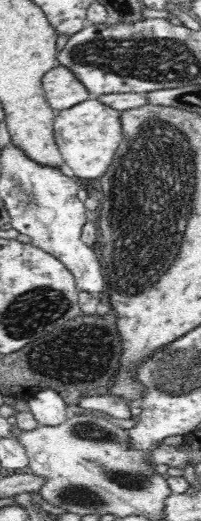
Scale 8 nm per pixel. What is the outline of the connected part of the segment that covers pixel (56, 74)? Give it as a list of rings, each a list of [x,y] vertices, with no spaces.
[[[58,64],[54,69],[50,69],[41,82],[45,99],[55,111],[68,109],[93,96],[63,65]]]

